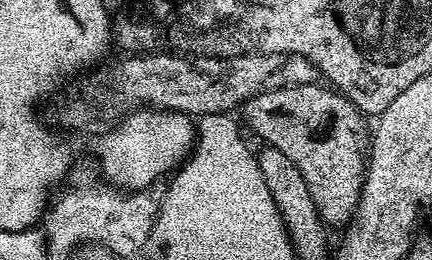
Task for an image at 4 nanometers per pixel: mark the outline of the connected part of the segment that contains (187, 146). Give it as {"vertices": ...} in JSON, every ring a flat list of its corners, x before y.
{"vertices":[[138,108,134,111,134,118,130,118,130,122,126,122,126,126,122,126,122,130,118,130,118,134,114,134,114,138,110,138,110,142,106,142,100,158,101,161,104,160,108,164,116,177,134,180,139,185,137,187,144,188,147,187,150,178,162,180,171,172,177,171,193,151,195,141,196,126,187,115,178,114,175,110]]}

